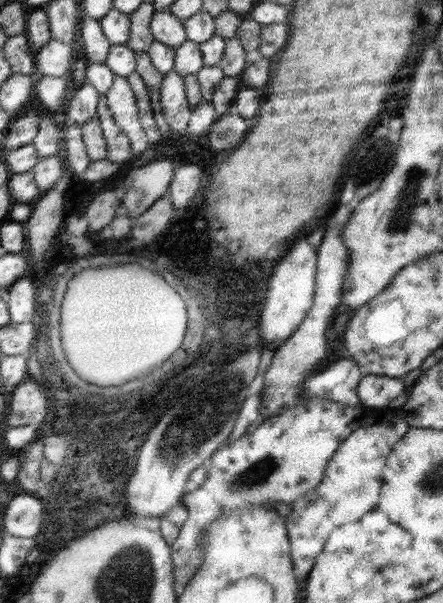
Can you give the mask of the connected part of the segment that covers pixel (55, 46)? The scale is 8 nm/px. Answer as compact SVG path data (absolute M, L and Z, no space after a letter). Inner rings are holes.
M51 39L41 48L34 50L37 76L49 75L64 77L70 70L73 52L69 45Z

